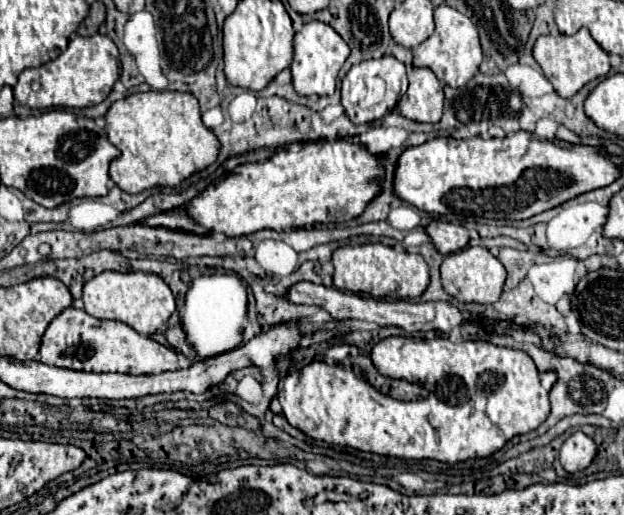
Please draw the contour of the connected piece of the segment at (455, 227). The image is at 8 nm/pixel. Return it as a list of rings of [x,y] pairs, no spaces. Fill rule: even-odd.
[[[431,221],[425,227],[427,235],[431,237],[435,249],[441,255],[449,255],[455,253],[459,249],[463,249],[469,243],[469,231],[461,224],[447,223],[447,221]]]

